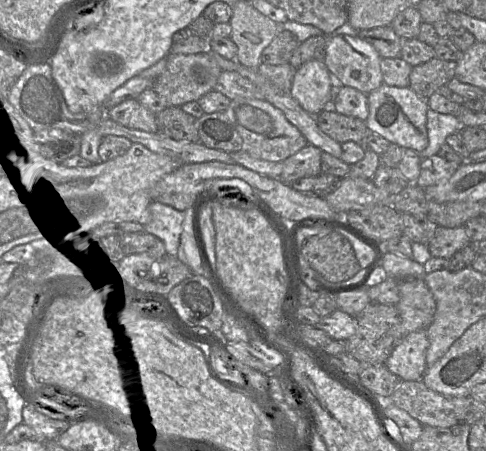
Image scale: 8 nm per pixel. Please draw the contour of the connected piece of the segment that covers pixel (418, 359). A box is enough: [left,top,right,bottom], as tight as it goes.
[384,329,428,380]

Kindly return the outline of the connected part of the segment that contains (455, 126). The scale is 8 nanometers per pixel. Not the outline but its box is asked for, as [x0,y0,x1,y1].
[419,108,463,158]

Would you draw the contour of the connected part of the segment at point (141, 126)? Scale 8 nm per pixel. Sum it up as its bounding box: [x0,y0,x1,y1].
[106,99,156,133]

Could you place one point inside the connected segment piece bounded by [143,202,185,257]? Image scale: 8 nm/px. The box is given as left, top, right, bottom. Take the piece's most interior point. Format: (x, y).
(166, 223)

